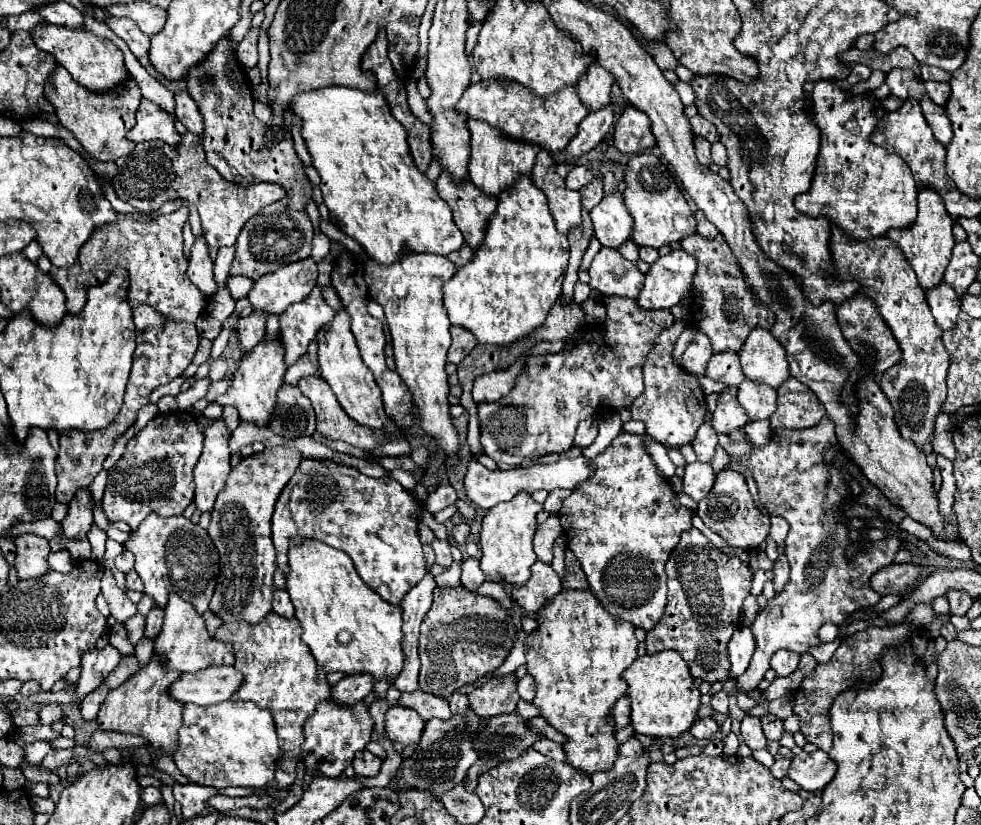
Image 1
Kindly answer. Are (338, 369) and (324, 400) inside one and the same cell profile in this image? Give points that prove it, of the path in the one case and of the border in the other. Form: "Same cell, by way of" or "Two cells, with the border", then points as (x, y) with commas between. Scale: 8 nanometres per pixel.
Two cells, with the border (318, 373), (330, 385), (334, 395), (337, 397), (338, 403), (351, 420), (356, 421), (360, 425), (365, 425), (371, 430), (387, 432), (393, 438)

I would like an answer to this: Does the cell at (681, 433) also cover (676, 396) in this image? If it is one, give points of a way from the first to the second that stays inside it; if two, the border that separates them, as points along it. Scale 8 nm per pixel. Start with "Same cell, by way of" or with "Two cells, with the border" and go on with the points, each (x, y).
Same cell, by way of (677, 429)

